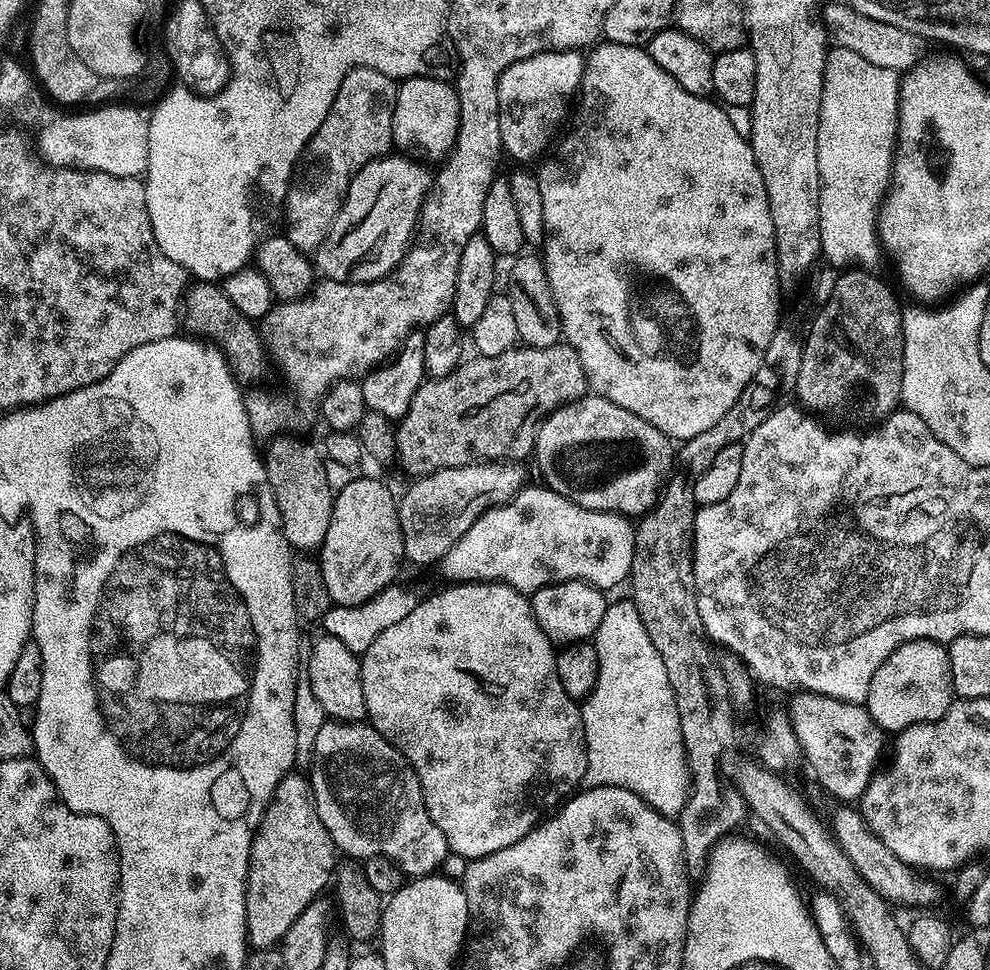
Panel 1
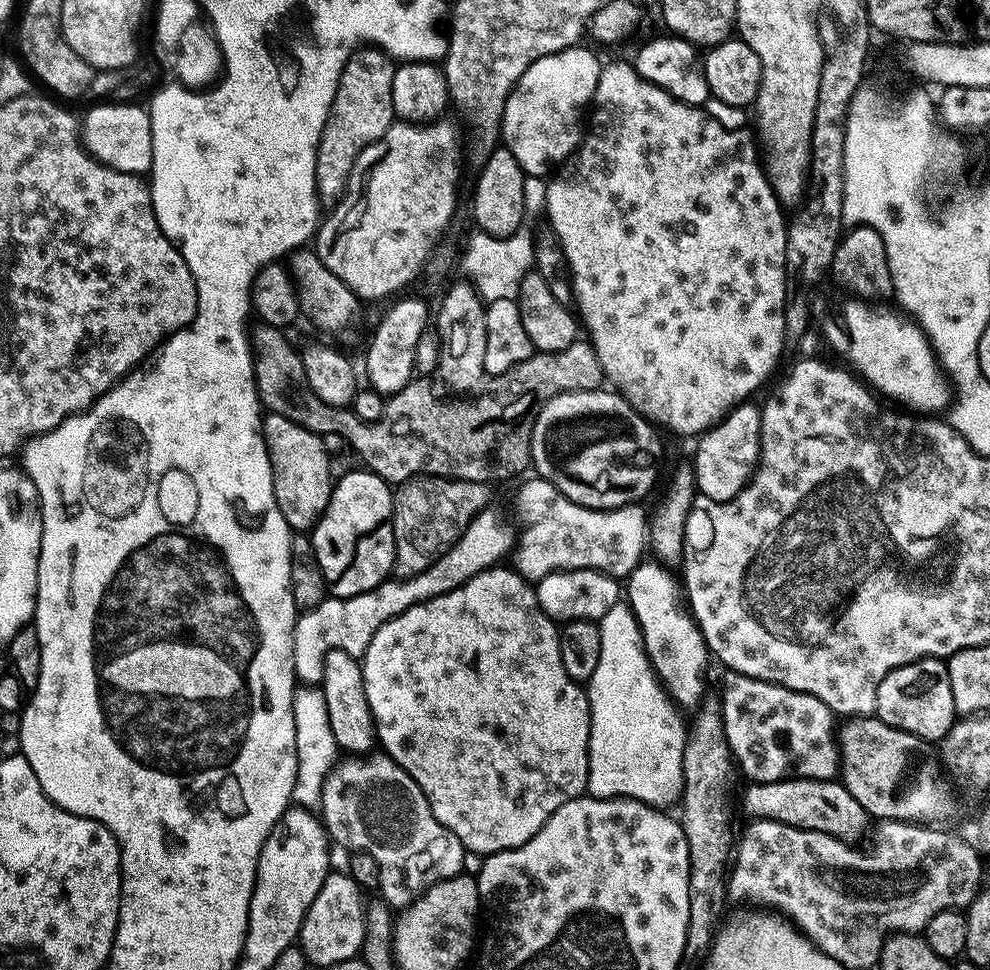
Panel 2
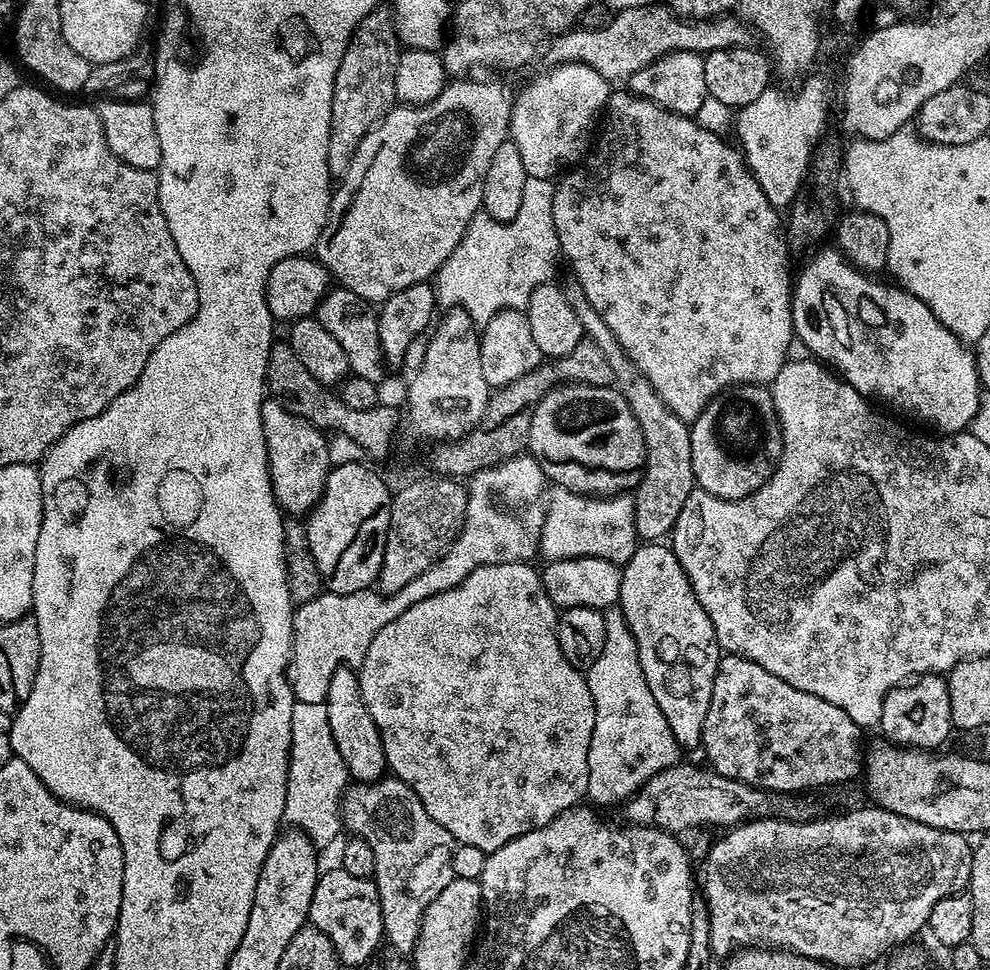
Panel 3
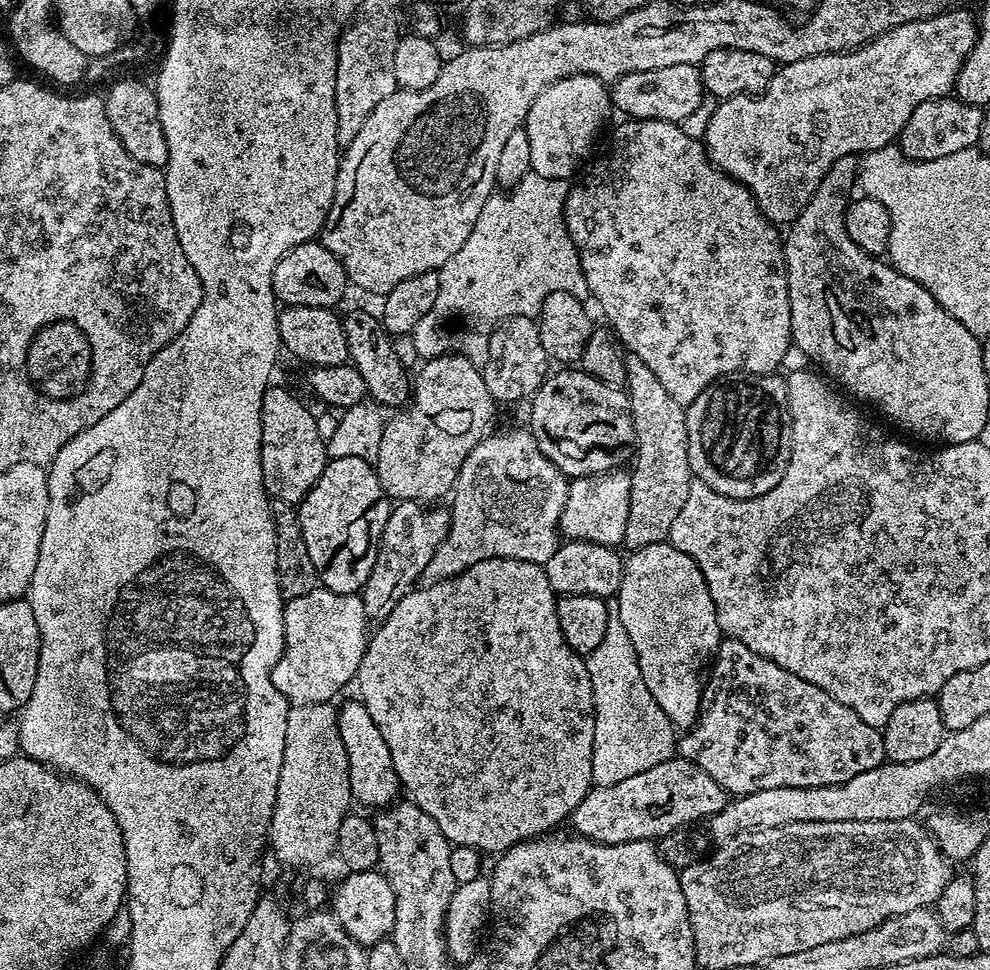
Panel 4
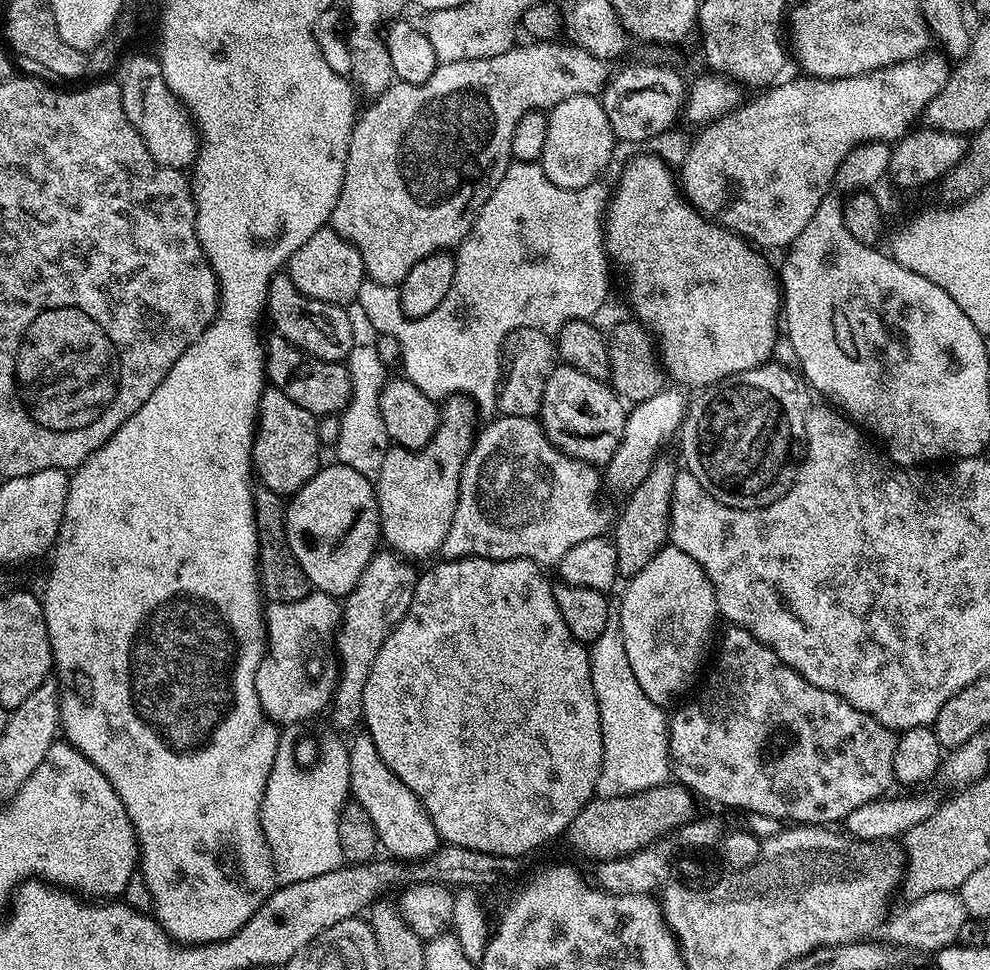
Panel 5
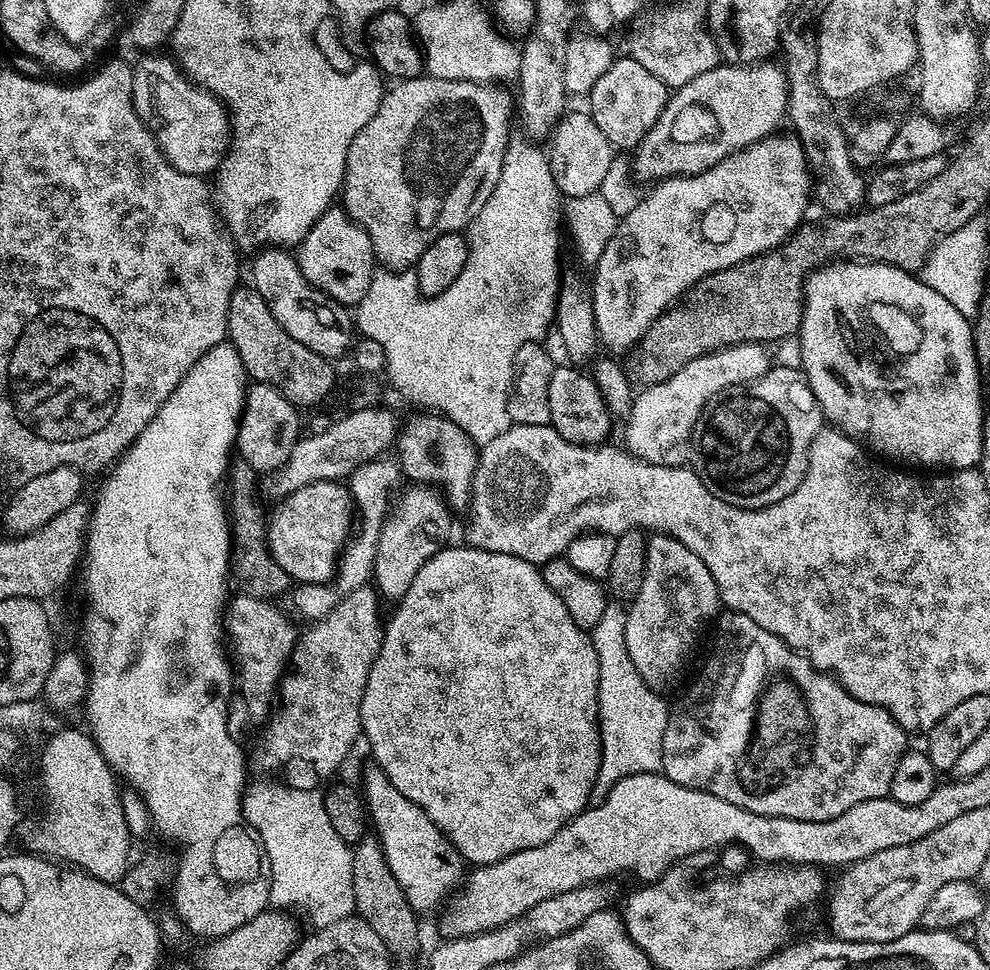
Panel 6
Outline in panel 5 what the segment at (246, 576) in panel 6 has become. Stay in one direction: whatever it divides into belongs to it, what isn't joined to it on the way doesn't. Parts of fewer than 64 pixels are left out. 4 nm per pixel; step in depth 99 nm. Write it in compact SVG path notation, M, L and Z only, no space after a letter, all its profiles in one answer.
M260 486L253 491L255 506L255 528L258 534L259 554L257 556L257 576L263 599L267 603L281 604L282 602L301 601L311 592L311 584L305 577L305 572L298 566L297 560L287 551L284 543L286 507L283 497L266 487Z

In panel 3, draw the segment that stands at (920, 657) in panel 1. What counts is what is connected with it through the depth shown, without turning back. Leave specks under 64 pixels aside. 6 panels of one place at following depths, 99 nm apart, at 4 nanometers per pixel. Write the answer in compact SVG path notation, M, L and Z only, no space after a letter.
M925 674L892 689L882 702L878 728L879 731L884 731L883 739L893 744L921 750L939 749L939 744L954 732L945 677L940 674Z

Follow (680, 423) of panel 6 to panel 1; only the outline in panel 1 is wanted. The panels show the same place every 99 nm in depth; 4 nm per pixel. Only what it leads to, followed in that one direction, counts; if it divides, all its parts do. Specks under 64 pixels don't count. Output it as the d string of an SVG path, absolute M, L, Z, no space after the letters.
M521 487L520 491L506 504L486 510L470 530L442 561L442 569L452 582L499 582L509 584L514 590L531 594L551 584L561 584L567 580L583 580L593 584L595 588L609 590L615 584L629 579L634 562L634 546L636 545L636 529L629 517L619 512L599 512L586 510L574 502L570 502L553 488Z

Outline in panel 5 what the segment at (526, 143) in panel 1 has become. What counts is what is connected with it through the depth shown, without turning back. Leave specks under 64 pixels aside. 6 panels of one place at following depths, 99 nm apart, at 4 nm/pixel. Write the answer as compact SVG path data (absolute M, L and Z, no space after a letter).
M571 96L554 105L547 117L546 146L542 146L538 161L546 178L563 188L597 183L600 171L612 160L612 147L618 144L603 103L594 96Z

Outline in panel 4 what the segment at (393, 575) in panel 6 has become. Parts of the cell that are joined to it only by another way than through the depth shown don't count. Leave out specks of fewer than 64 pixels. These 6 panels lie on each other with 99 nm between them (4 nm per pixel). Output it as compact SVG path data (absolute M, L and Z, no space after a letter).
M449 354L425 359L415 373L410 403L384 425L374 463L384 493L396 502L412 501L425 506L443 501L440 499L455 489L460 467L470 450L489 435L495 407L483 371L465 356Z

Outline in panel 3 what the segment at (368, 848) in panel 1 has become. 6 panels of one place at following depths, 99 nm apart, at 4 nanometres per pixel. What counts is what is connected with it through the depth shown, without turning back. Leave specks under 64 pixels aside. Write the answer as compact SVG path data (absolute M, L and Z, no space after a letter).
M391 774L371 782L349 783L344 789L340 818L343 827L347 831L349 828L352 836L370 842L370 850L374 850L374 879L380 895L387 943L403 954L415 953L424 912L430 906L430 902L434 902L434 898L438 898L438 894L442 894L442 890L446 890L446 886L450 886L450 882L458 876L458 872L452 869L452 836L442 826L438 826L438 822L434 822L430 814L426 814L426 806L422 806L418 794L414 794L414 790L406 786L406 782L396 779Z

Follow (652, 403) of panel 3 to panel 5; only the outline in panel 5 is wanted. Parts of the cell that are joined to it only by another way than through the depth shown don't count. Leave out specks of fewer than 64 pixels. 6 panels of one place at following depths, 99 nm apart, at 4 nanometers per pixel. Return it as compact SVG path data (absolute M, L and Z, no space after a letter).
M658 460L652 465L650 474L628 497L628 504L623 508L620 520L615 521L612 541L618 553L620 576L631 578L641 572L654 554L660 552L669 541L671 531L671 507L673 486L678 468L670 462Z

